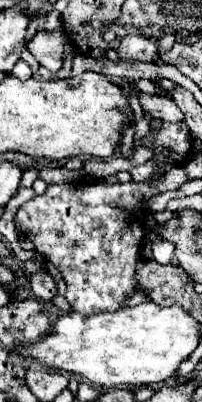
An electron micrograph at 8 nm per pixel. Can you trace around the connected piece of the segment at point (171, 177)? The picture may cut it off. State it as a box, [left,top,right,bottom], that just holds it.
[16,166,186,314]

